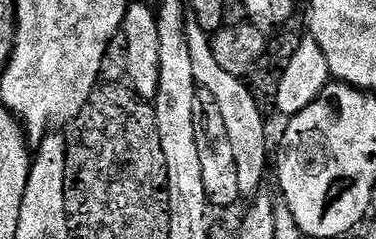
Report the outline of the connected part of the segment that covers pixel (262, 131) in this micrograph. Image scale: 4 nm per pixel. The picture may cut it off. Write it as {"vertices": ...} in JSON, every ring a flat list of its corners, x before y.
{"vertices":[[188,20,187,38,189,39,189,56,193,62,193,79,196,86,205,91,209,91,209,95,213,95,213,99,217,99,217,107,221,107,221,116,225,119,225,127,229,130,229,143,233,146,233,156,237,162,237,179,240,181,241,191,240,198,251,199,255,194,264,188,263,180,267,177,267,125,263,122,265,117,264,110,259,108,259,104,253,99,250,84,244,78,229,75,229,71,224,71,217,63,217,58,213,56,213,47,211,46,211,37,201,27,201,23,195,20]]}

